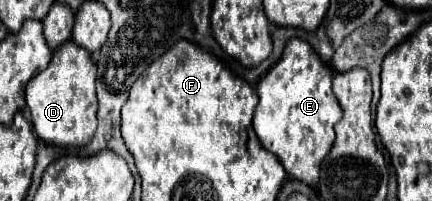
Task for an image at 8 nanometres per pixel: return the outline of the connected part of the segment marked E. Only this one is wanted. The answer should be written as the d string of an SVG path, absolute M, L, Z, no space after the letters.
M291 39L279 63L257 85L259 105L253 115L253 129L261 145L279 157L285 171L307 185L317 185L319 165L335 141L333 127L343 117L339 101L331 91L331 79L333 71L319 59L313 47L303 39Z

